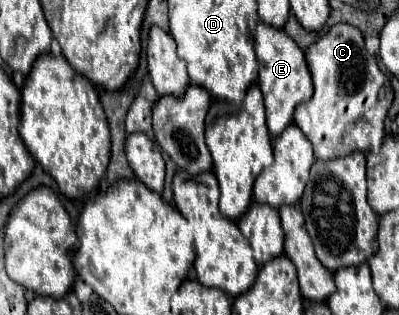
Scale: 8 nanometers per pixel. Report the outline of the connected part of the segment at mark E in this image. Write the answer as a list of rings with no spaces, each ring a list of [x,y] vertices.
[[[259,23],[255,29],[255,53],[259,59],[259,89],[265,99],[265,115],[267,115],[267,129],[273,137],[281,135],[281,131],[293,123],[293,111],[299,103],[309,101],[313,95],[311,73],[305,61],[305,53],[299,45],[277,27],[269,27]]]

